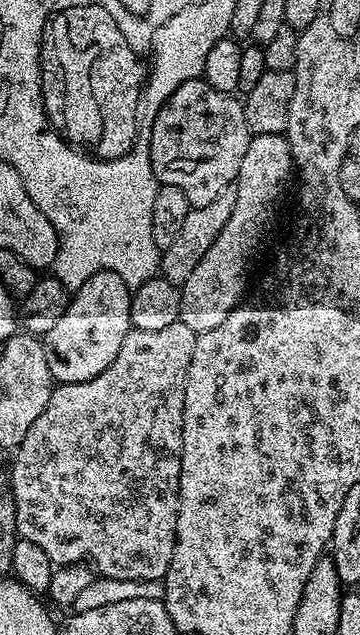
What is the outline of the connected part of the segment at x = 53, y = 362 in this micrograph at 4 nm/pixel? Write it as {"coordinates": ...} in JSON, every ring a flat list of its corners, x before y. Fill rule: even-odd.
{"coordinates":[[98,272,90,276,82,286,74,289,65,314,61,314,57,326,53,326,53,330,49,330,45,337,45,344,49,349,47,357,49,370,59,384,80,384,86,380,92,380,113,362,117,350,121,350,121,342,125,342,127,333,133,327,131,298,132,293,118,272]]}

